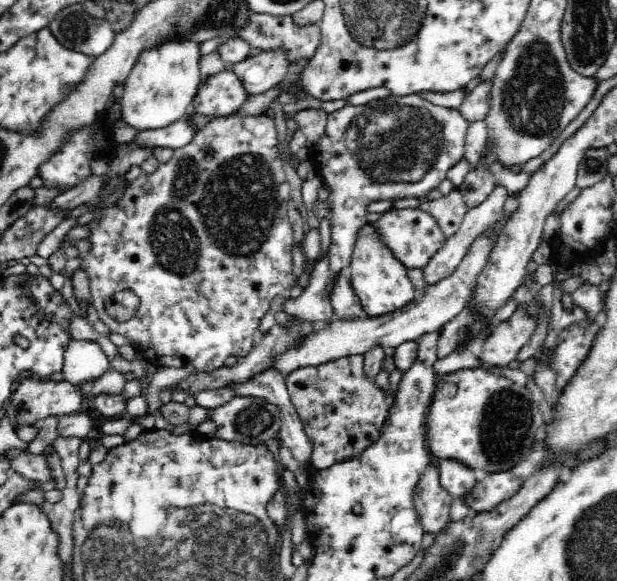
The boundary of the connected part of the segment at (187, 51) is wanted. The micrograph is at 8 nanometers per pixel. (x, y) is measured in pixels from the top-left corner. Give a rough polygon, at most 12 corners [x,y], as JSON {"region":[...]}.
{"region":[[200,44],[143,52],[124,82],[121,120],[140,131],[187,116]]}

